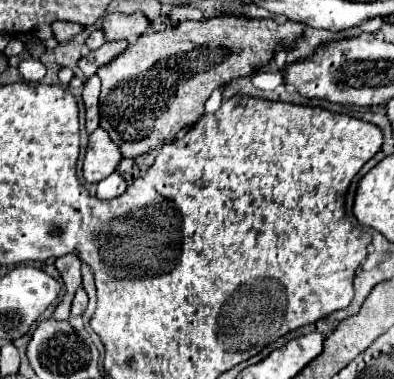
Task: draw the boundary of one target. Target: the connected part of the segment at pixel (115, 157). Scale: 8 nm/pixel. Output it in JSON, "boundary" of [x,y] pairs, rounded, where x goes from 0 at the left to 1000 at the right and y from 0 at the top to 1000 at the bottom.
{"boundary":[[[249,335],[223,372],[213,441],[208,441],[213,472],[223,483],[249,483],[299,441],[305,420],[310,420],[305,393],[284,377],[274,351],[259,346],[259,335]]]}

